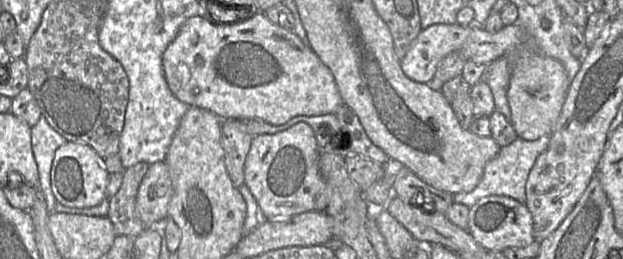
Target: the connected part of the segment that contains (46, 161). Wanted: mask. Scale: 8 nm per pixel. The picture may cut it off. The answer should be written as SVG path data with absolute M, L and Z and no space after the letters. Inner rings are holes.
M45 117L31 127L31 148L38 166L38 192L45 200L53 195L51 189L51 168L56 150L68 141L58 134L47 122Z

